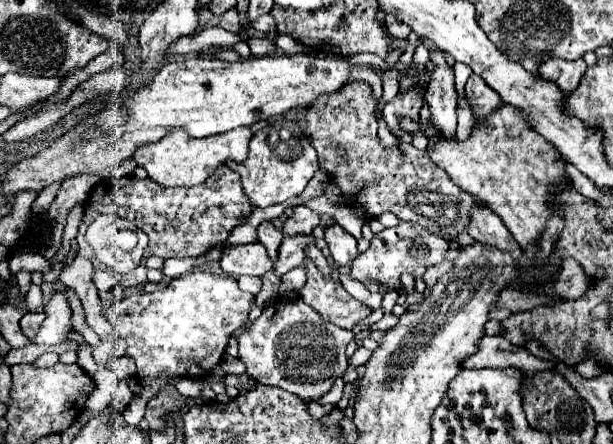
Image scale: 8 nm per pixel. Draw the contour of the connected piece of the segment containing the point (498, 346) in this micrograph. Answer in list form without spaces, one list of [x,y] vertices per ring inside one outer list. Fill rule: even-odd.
[[[483,337],[479,351],[463,363],[465,369],[511,367],[511,365],[529,375],[535,375],[541,371],[555,371],[553,361],[535,357],[531,351],[509,343],[505,337]]]

